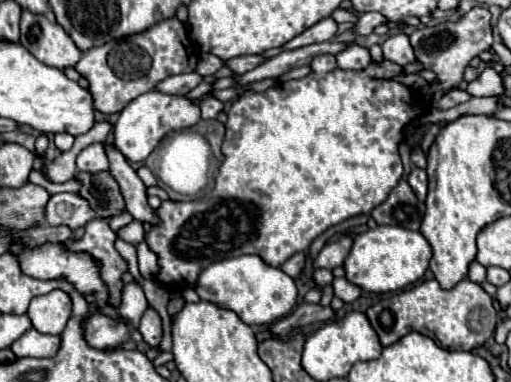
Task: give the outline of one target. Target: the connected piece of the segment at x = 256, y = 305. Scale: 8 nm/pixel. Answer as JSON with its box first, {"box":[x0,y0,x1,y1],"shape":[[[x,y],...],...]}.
{"box":[195,254,297,326],"shape":[[[255,254],[213,262],[199,274],[195,292],[201,300],[209,300],[223,308],[231,308],[249,326],[273,324],[275,320],[287,316],[297,300],[297,288],[293,278],[289,278],[279,268],[265,264]]]}

